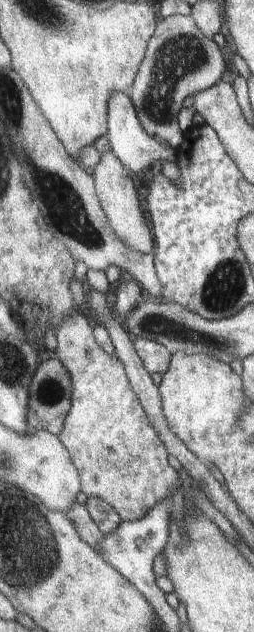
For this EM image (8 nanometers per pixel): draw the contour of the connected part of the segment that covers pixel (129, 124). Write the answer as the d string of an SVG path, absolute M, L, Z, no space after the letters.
M121 90L112 91L108 99L108 120L109 131L107 139L111 145L113 153L120 159L120 162L129 168L131 174L137 179L149 168L149 165L157 159L173 160L177 155L174 148L167 144L161 144L158 138L149 135L149 132L141 123L140 116L137 115L136 107L127 92Z

